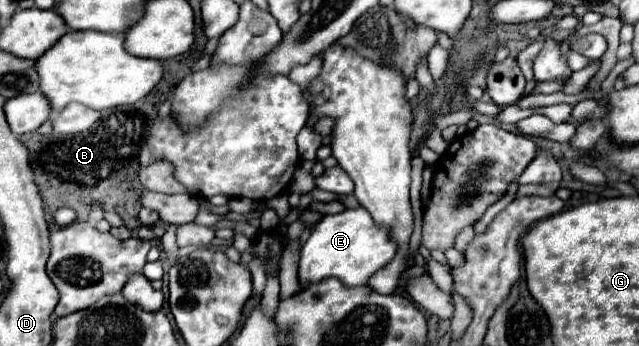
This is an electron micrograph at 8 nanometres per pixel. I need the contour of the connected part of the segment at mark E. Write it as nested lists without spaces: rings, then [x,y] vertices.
[[[363,207],[345,209],[337,215],[325,215],[317,225],[313,225],[309,239],[301,247],[297,271],[299,283],[303,287],[309,287],[317,281],[323,281],[325,277],[335,277],[343,281],[345,287],[367,285],[369,277],[373,277],[377,269],[385,267],[393,259],[395,251],[397,247],[389,239],[387,231],[379,229]]]

